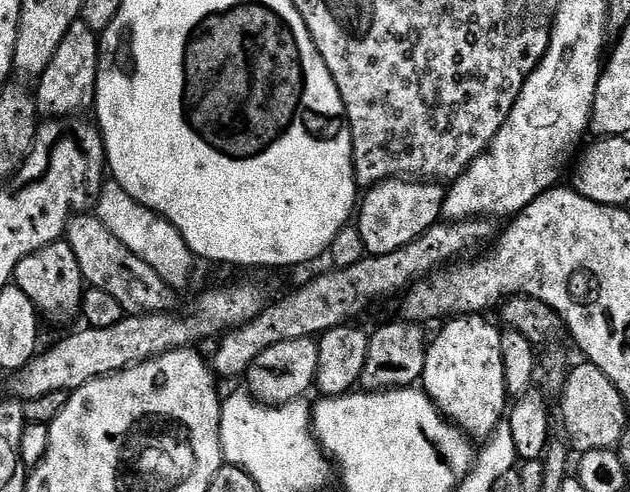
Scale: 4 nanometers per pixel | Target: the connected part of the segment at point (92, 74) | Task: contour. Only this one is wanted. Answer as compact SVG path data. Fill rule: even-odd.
M78 19L67 27L67 35L63 35L63 43L59 43L59 51L55 51L55 59L43 71L40 81L36 82L35 100L37 112L45 117L73 117L84 109L92 110L97 99L97 68L101 46L99 35Z

